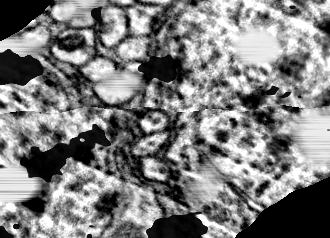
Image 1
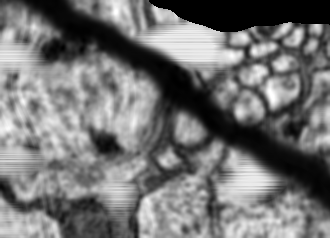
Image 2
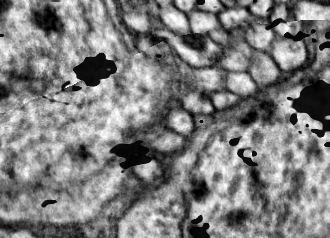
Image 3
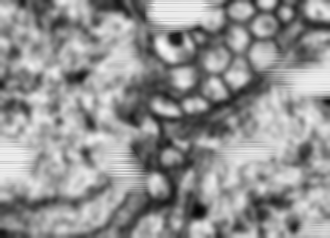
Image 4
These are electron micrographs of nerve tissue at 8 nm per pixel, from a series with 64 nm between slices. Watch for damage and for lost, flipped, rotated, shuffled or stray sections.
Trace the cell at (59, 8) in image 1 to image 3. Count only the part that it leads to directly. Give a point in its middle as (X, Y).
(179, 23)

